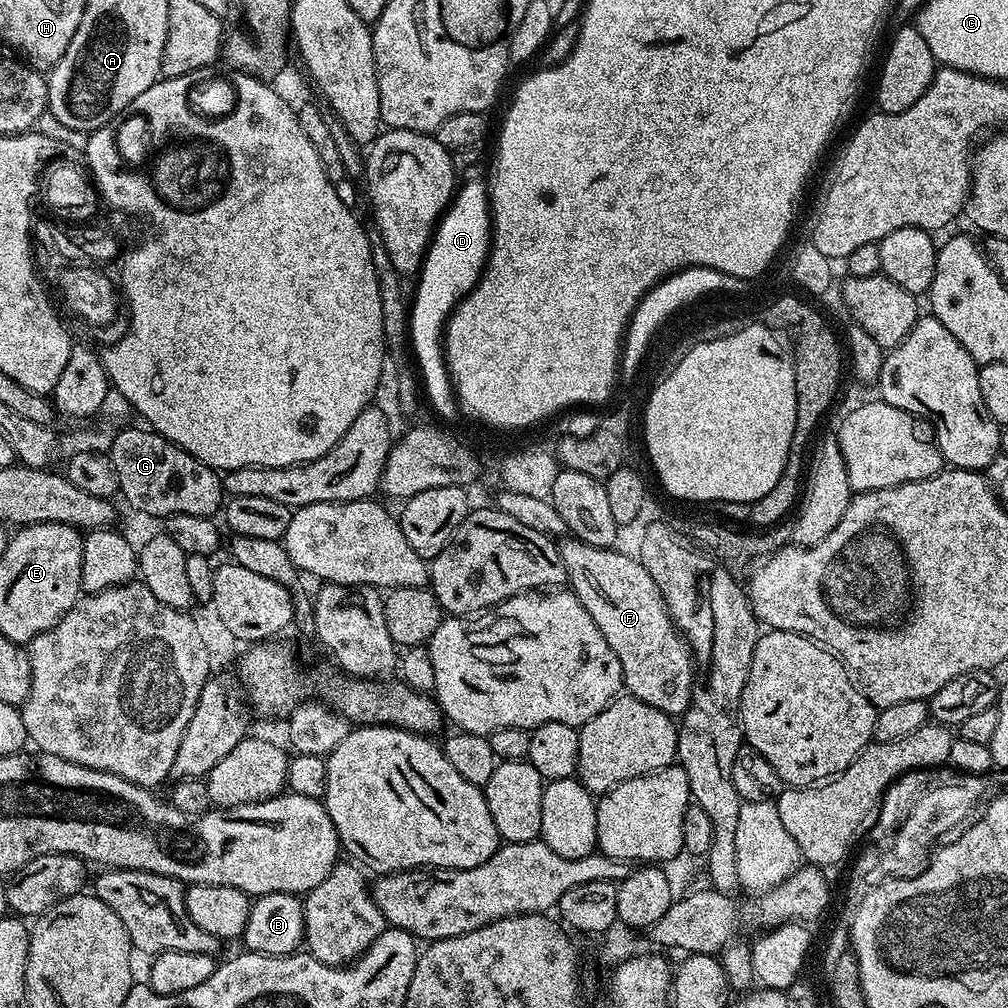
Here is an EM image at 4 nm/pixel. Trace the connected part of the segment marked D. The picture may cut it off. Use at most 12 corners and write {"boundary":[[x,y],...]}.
{"boundary":[[487,183],[457,189],[408,314],[423,393],[461,415],[443,334],[491,247]]}

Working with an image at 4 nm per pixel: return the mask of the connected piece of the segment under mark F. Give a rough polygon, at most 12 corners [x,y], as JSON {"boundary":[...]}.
{"boundary":[[575,538],[567,583],[627,695],[679,717],[694,657],[639,559]]}

